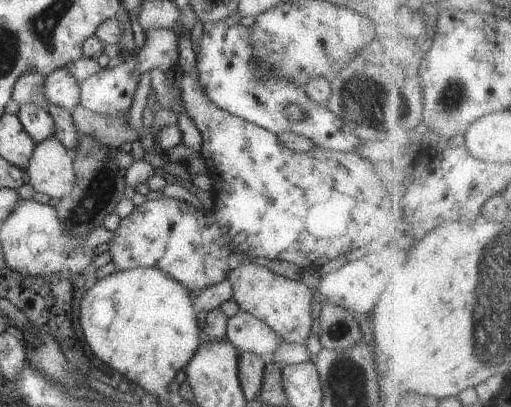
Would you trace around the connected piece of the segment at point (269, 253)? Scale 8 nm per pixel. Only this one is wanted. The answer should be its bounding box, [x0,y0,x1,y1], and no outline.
[108,29,386,292]

